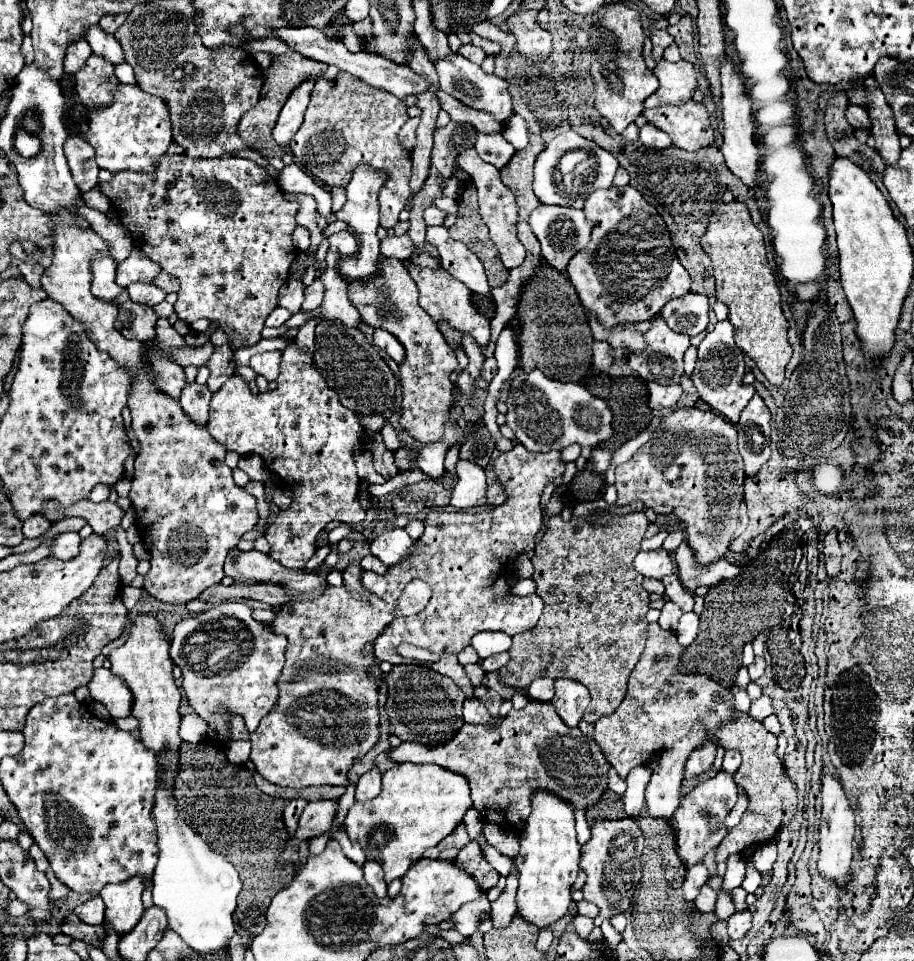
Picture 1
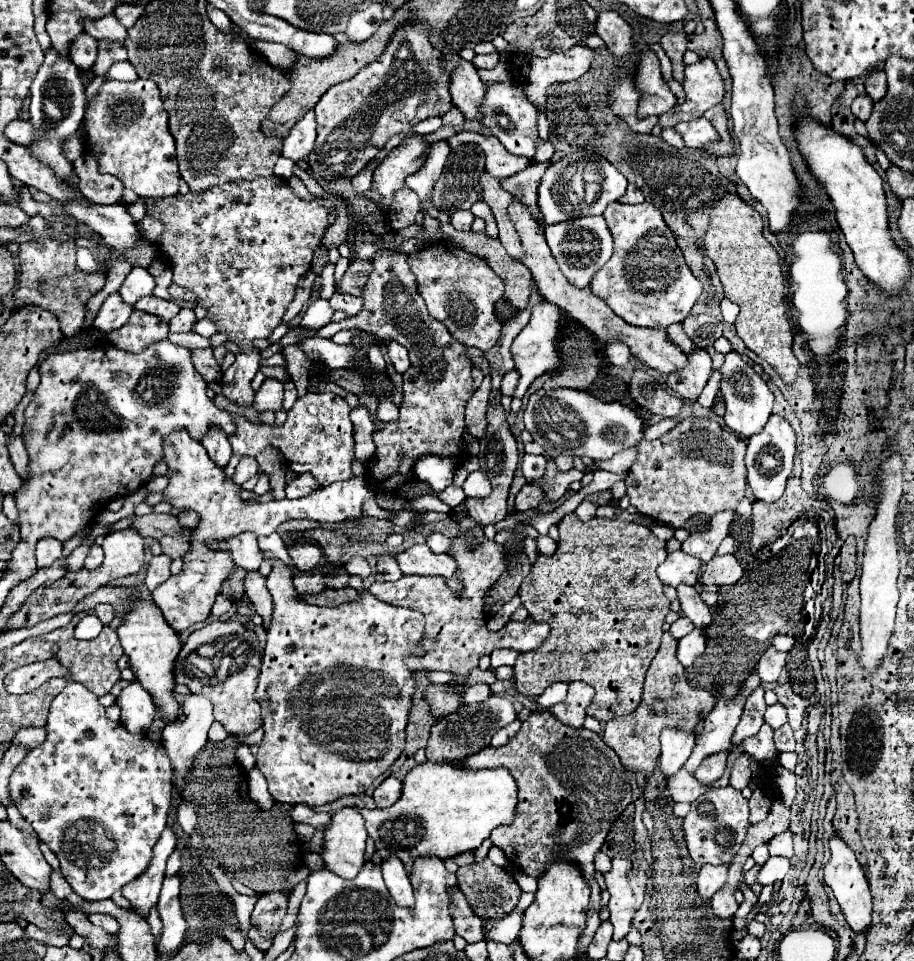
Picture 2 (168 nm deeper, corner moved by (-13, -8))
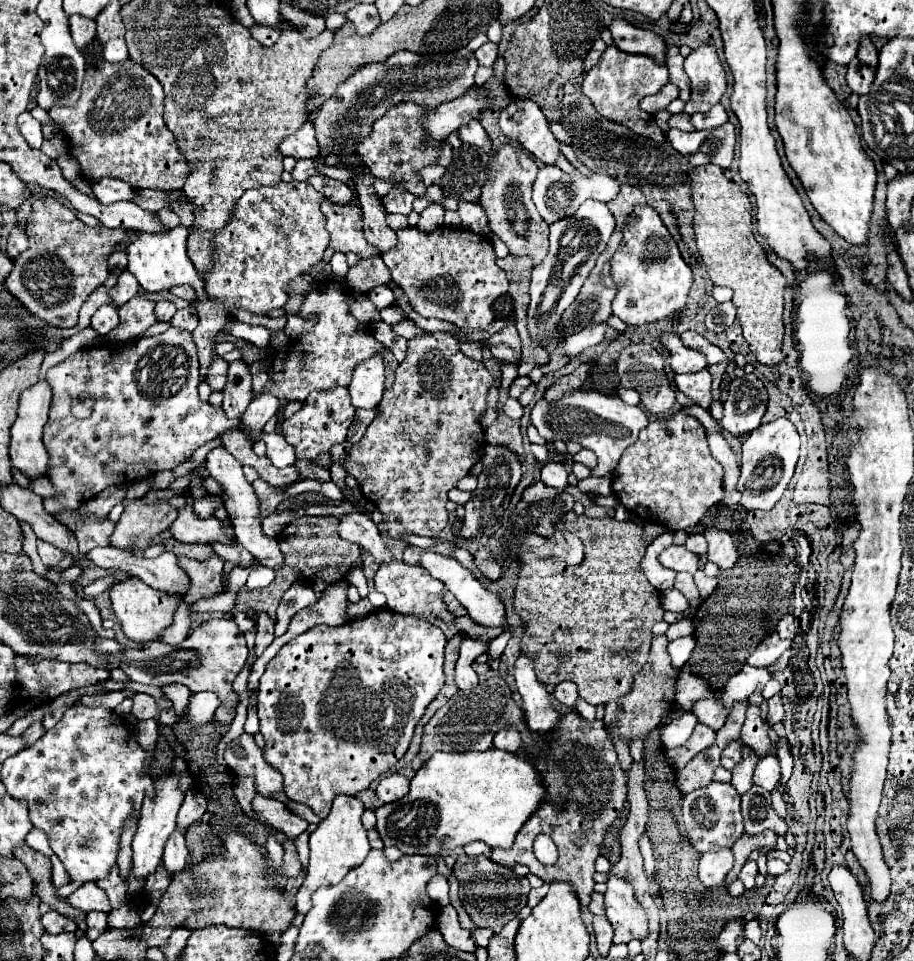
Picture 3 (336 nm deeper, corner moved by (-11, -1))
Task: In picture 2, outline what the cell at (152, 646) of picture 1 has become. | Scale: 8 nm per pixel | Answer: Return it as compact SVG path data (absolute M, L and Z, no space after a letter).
M136 602L132 610L124 616L124 622L118 628L118 636L124 648L124 654L130 658L130 668L136 676L136 680L150 692L162 720L166 724L178 722L180 704L174 698L174 664L176 656L182 648L178 632L164 620L160 608L152 602Z

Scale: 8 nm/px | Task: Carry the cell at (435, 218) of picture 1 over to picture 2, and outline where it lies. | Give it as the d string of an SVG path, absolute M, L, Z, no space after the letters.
M456 210L450 214L450 224L456 230L470 230L472 220L474 220L474 214L470 210Z

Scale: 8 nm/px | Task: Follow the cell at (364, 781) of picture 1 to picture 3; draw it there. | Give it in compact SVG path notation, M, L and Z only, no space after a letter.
M392 773L390 777L382 779L378 789L376 789L376 795L384 801L384 803L392 803L392 801L398 801L402 795L408 793L408 779L400 773Z

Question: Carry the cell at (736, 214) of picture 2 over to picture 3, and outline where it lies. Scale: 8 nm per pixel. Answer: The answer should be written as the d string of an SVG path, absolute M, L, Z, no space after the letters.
M718 165L694 167L690 181L692 181L692 201L696 207L694 213L696 245L702 261L708 267L708 275L714 285L726 285L734 291L732 301L738 309L744 339L748 341L756 359L762 365L776 365L784 359L780 345L784 335L782 303L786 277L766 259L764 249L758 245L752 233L752 203L734 181L726 179L722 167Z

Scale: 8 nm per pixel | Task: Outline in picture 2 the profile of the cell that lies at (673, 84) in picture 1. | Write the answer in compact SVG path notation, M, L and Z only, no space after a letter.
M704 58L694 66L686 66L682 88L686 92L686 100L682 104L676 104L666 114L658 116L658 124L662 128L700 118L708 108L722 102L724 98L722 78L710 58Z

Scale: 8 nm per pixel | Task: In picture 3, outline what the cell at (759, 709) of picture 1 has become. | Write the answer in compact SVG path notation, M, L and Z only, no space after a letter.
M774 695L772 699L768 699L768 723L774 725L774 723L780 723L784 717L784 707L782 707L782 697L780 695Z

